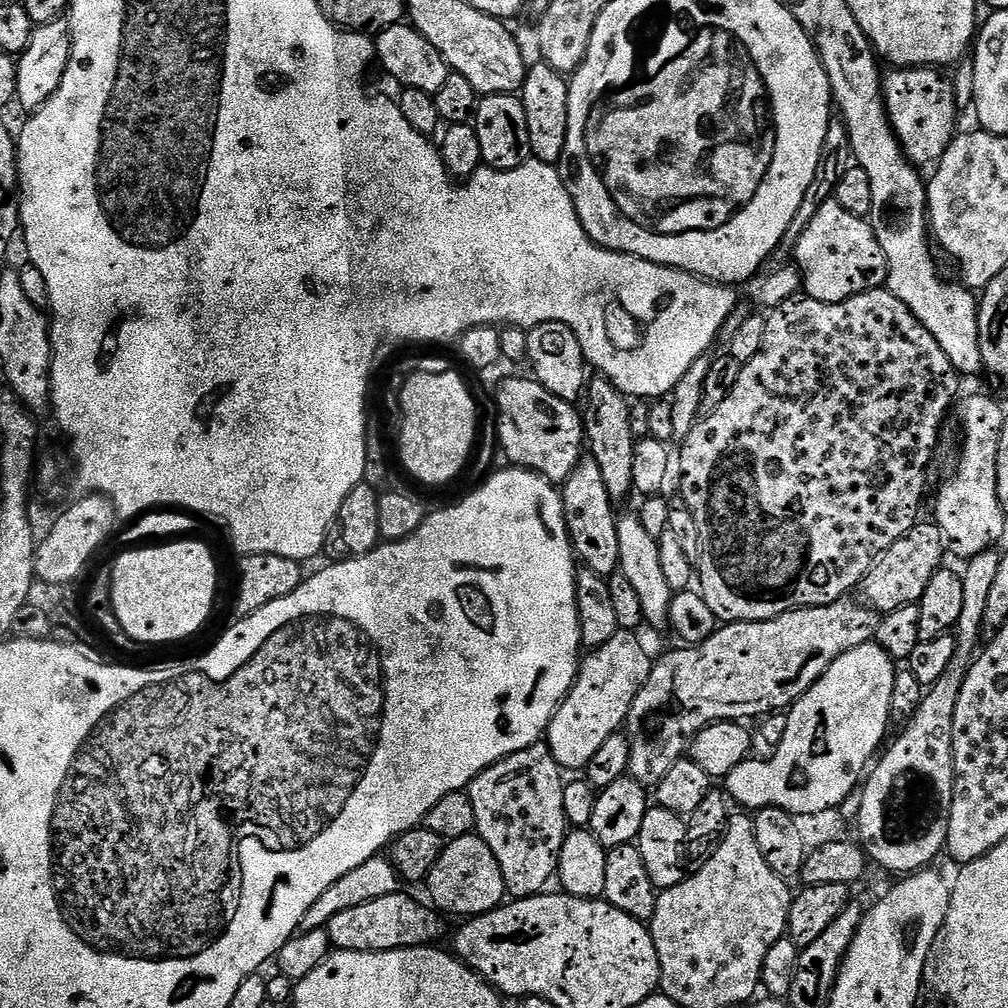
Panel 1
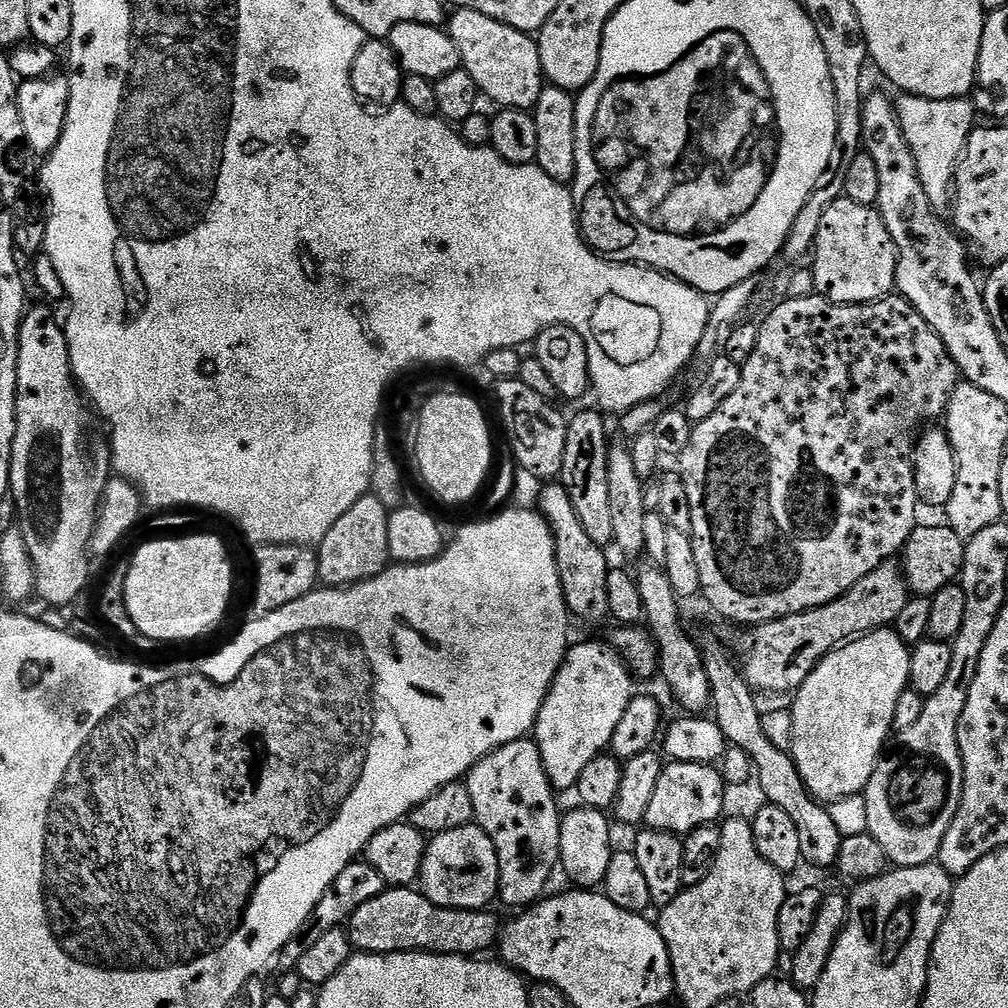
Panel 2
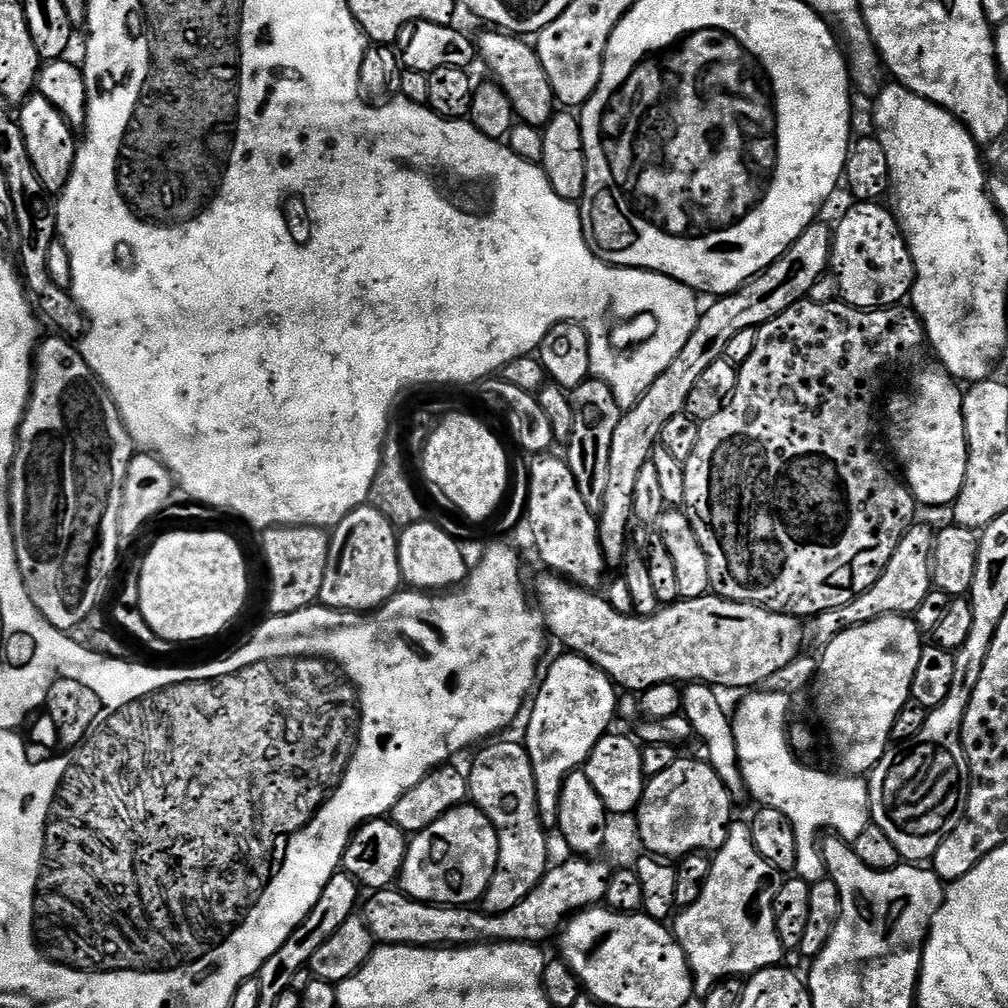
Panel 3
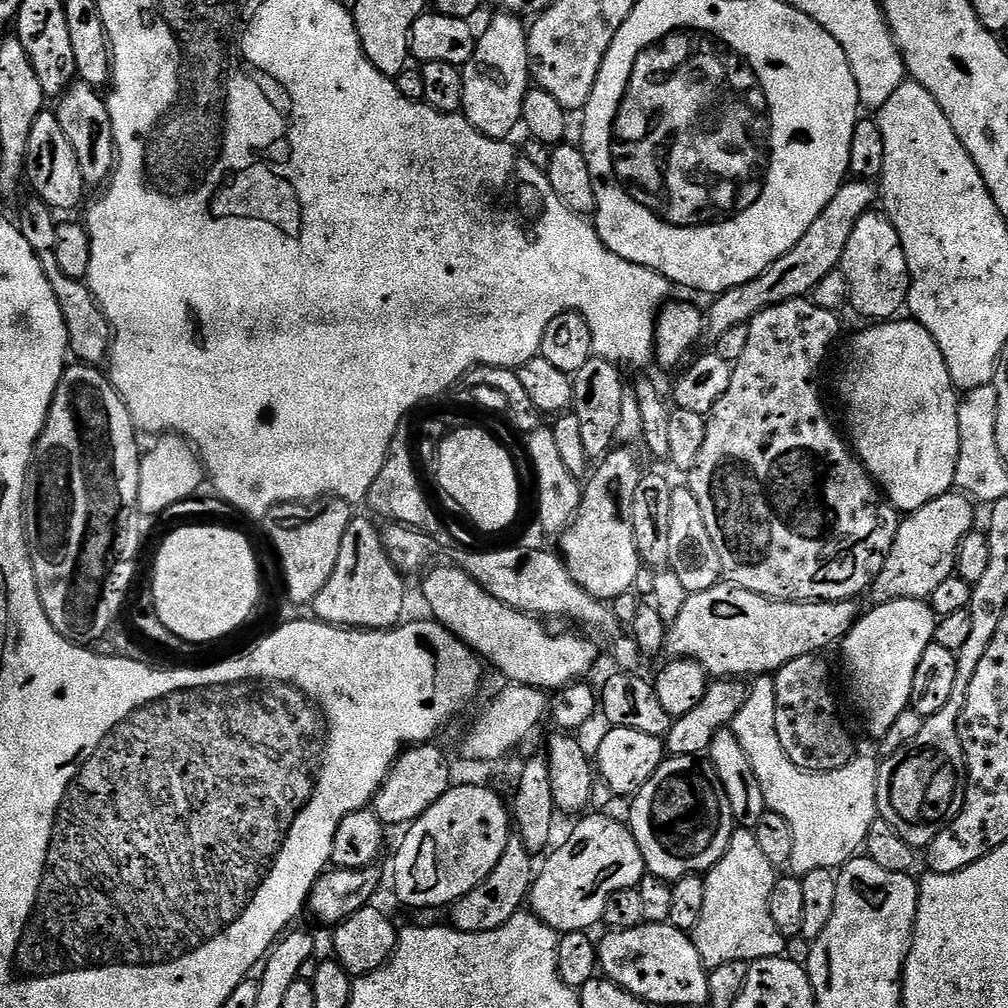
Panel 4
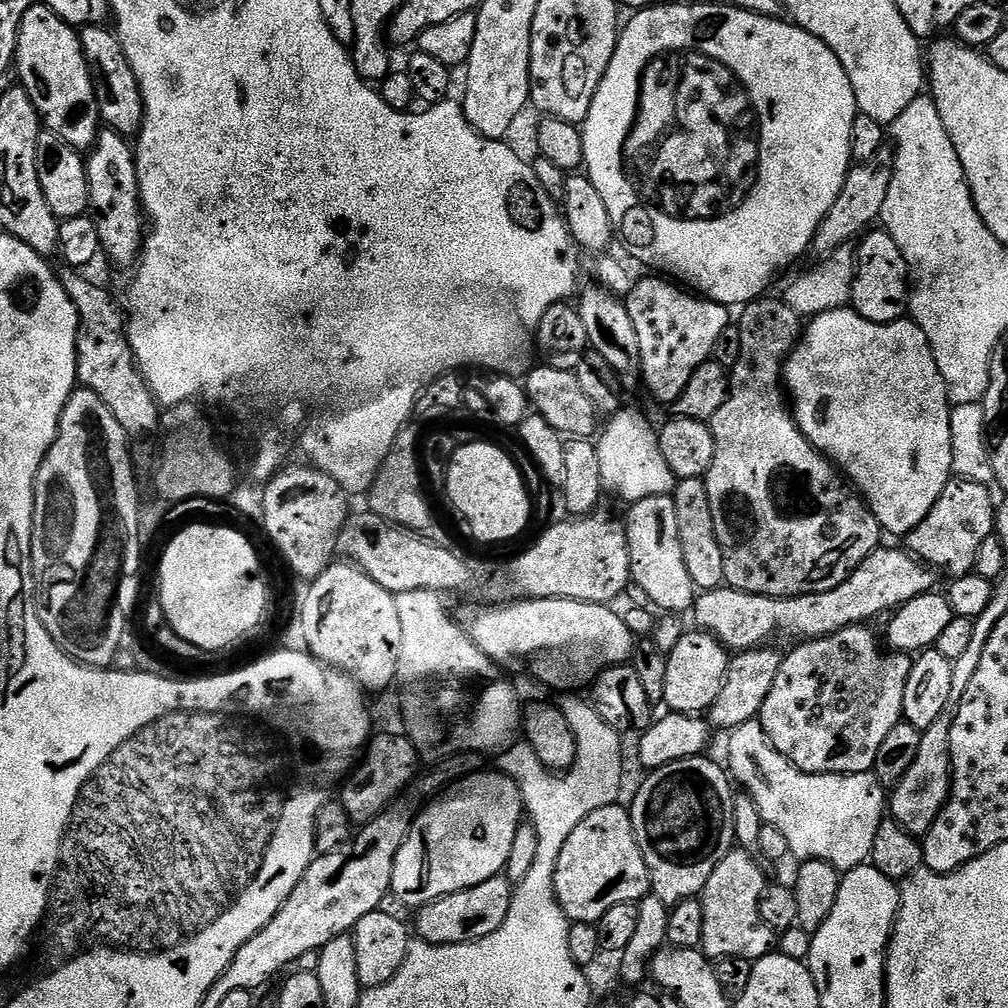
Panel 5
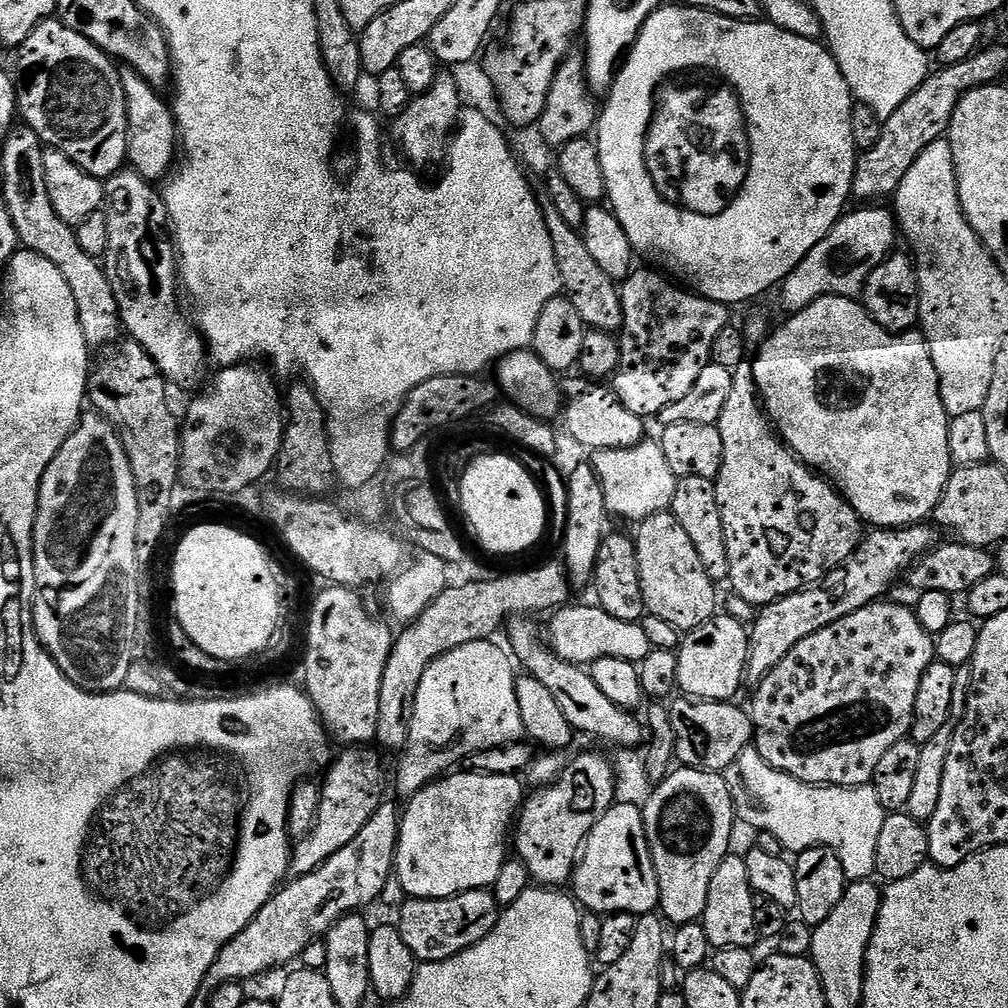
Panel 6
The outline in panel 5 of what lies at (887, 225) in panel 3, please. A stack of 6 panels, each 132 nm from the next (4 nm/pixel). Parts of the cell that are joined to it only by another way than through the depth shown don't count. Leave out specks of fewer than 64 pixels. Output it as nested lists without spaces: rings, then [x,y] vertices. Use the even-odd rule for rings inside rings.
[[[872,230],[859,241],[859,244],[854,252],[856,277],[852,283],[852,311],[875,324],[889,324],[895,320],[905,319],[908,312],[910,277],[908,263],[906,258],[902,258],[902,250],[898,250],[898,242],[894,242],[894,238],[890,238],[886,231]]]

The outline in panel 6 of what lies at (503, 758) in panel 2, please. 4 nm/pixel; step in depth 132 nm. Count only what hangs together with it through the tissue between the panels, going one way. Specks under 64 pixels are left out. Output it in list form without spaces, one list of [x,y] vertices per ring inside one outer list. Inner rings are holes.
[[[487,888],[459,892],[457,896],[442,898],[441,900],[417,900],[408,898],[403,901],[405,904],[400,908],[400,920],[398,927],[402,934],[402,942],[410,946],[410,950],[416,955],[420,962],[438,962],[466,950],[477,944],[490,930],[494,930],[496,920],[500,917],[502,908],[496,903],[496,896]]]

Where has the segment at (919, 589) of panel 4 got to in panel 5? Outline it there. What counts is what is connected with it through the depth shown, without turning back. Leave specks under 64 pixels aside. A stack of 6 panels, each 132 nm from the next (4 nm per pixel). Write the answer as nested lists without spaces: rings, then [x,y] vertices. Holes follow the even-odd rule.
[[[953,478],[942,490],[938,502],[914,526],[914,530],[906,537],[907,551],[917,560],[936,569],[937,573],[948,575],[948,578],[967,576],[975,569],[980,548],[988,536],[993,535],[996,527],[997,501],[992,501],[989,485],[979,484],[973,480]]]

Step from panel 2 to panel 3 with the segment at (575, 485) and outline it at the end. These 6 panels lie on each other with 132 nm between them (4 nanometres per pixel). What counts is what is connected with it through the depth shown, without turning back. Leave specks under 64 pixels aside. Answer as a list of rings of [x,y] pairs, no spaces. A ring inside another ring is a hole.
[[[586,379],[577,388],[571,389],[570,395],[574,410],[574,430],[566,441],[566,459],[586,506],[593,514],[599,514],[604,510],[610,474],[610,441],[614,439],[614,429],[618,427],[622,409],[618,402],[614,402],[614,390],[605,380]]]

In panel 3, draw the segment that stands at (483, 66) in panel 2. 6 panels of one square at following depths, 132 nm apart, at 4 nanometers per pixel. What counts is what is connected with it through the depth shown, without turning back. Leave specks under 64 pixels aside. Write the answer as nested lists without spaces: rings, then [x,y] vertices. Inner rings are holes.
[[[484,30],[475,41],[479,59],[484,59],[486,67],[492,71],[491,79],[503,90],[506,98],[510,98],[512,111],[523,123],[543,129],[545,124],[557,111],[558,101],[550,86],[550,78],[546,78],[546,70],[542,70],[542,62],[538,58],[535,47],[527,39],[503,30]]]

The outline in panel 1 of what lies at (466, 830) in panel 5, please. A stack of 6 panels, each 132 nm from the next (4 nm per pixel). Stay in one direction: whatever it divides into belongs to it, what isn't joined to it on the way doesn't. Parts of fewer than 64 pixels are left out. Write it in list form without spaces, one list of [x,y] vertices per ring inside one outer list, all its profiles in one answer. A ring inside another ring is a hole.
[[[475,834],[445,843],[443,854],[428,875],[426,887],[432,895],[431,903],[441,913],[453,912],[459,918],[493,912],[506,900],[504,875],[498,866],[498,858],[494,858],[494,850],[490,850],[484,837]]]

